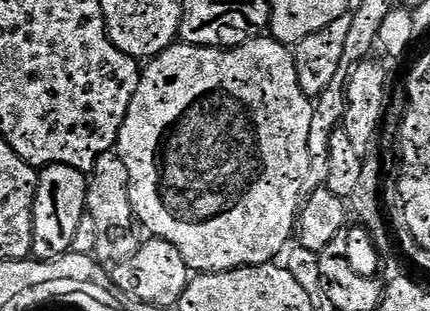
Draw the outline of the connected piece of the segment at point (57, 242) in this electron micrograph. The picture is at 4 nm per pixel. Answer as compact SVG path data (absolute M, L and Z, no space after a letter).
M48 166L38 175L38 187L34 197L34 249L33 257L38 260L53 260L71 253L74 237L78 234L86 214L86 187L88 178L83 171L71 166Z

